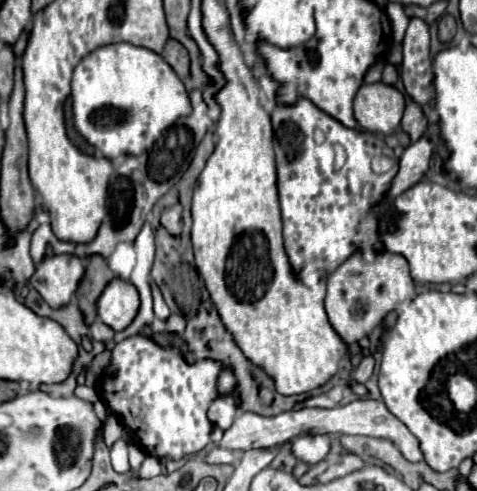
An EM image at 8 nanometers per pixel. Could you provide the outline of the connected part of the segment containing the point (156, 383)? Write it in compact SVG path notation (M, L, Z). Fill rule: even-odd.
M131 335L117 343L111 351L111 361L103 371L99 395L107 409L121 419L125 429L131 433L131 441L153 455L157 459L183 459L211 443L213 423L207 417L207 409L211 401L219 395L217 379L223 371L223 363L215 359L199 359L195 363L187 363L179 349L175 347L159 347L153 339L145 335Z

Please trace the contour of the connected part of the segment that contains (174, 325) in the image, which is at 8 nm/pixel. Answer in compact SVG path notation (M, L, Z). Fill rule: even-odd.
M171 315L167 319L167 331L171 333L183 333L185 327L187 327L187 319L183 315Z

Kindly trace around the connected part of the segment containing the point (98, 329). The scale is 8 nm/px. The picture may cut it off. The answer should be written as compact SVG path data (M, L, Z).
M97 319L97 321L91 325L91 335L93 335L93 339L95 339L95 341L105 343L105 347L107 347L107 349L111 349L111 347L115 345L115 341L113 341L115 331L113 331L109 325L105 325L101 319Z

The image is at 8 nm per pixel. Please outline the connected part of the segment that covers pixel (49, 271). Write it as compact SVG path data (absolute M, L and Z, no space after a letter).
M53 255L35 269L29 283L41 293L45 303L51 307L63 307L73 297L83 273L85 261L81 257Z

